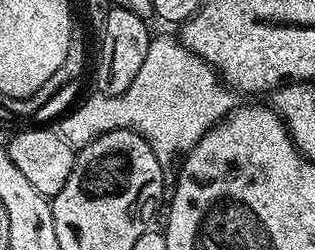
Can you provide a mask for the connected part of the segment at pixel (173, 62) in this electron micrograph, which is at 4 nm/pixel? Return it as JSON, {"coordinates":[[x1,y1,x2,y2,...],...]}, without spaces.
{"coordinates":[[154,37,147,48,147,57,139,68,139,76,135,76,135,80,131,84,131,88,127,88,127,92,123,92,119,96,107,96,100,92,93,92,93,95,82,106,77,106,70,112,69,118,63,119,59,124,56,123,55,129,61,135,61,139,74,148,83,147,107,132,133,130,149,141,155,156,161,163,169,164,176,154,181,156,192,150,193,145,212,126,217,125,221,119,228,116,229,111,235,106,233,96,235,96,234,91,226,85,221,75,204,59,182,45,176,37]]}

